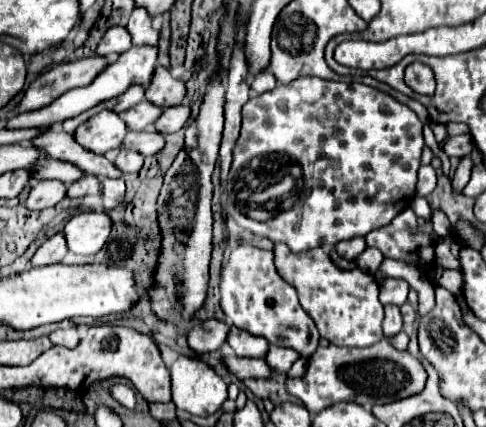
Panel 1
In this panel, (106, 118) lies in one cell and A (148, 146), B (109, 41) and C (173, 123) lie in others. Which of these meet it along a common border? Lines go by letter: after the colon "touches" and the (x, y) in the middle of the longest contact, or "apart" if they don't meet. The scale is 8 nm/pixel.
A: touches (123, 138)
B: apart
C: apart

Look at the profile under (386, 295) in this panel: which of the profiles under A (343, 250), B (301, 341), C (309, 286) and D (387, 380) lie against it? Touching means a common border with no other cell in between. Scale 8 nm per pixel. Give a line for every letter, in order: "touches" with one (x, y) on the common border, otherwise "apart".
A: apart
B: apart
C: touches (378, 295)
D: apart

